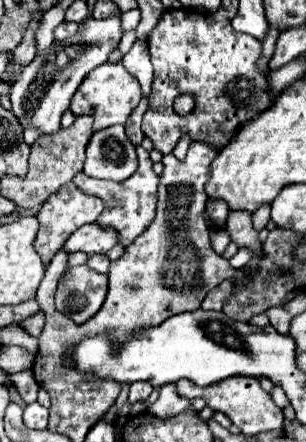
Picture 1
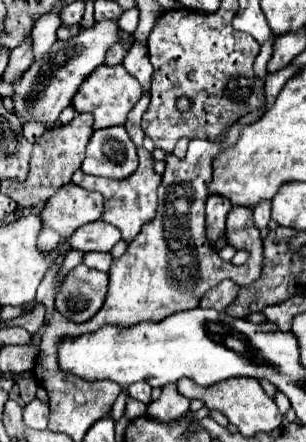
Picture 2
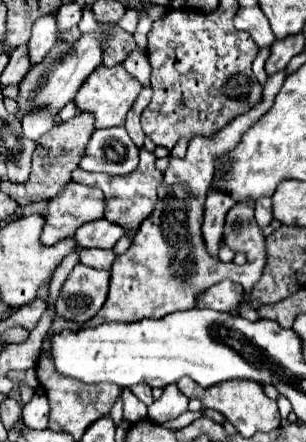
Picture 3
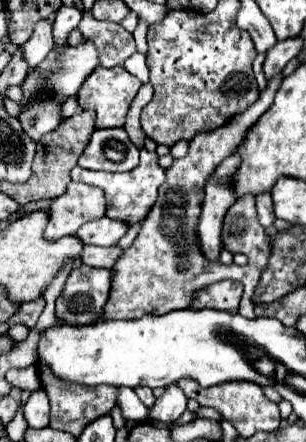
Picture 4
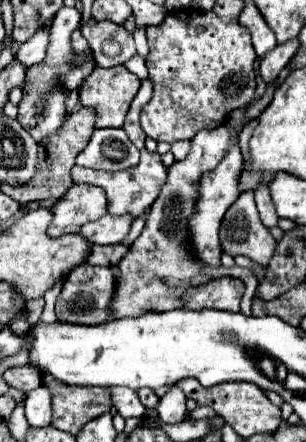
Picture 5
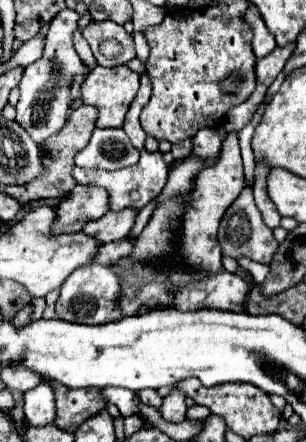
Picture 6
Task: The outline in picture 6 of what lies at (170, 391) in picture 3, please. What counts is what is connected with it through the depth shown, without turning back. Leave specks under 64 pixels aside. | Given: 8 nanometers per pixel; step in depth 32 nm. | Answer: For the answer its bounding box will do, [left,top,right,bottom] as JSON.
[160,390,186,422]

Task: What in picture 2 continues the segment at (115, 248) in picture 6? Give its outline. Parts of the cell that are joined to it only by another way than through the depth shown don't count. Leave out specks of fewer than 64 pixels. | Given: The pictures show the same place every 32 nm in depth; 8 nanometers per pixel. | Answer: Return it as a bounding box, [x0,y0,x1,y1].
[82,252,112,272]

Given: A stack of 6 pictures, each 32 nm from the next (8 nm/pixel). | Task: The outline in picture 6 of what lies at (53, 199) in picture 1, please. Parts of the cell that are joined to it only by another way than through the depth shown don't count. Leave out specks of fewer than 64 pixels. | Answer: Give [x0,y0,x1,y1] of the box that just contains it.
[52,186,108,232]

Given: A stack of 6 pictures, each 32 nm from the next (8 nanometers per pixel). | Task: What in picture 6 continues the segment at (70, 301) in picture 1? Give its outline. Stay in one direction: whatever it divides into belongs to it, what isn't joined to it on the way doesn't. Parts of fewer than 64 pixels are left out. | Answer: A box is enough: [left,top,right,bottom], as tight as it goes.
[56,264,122,324]

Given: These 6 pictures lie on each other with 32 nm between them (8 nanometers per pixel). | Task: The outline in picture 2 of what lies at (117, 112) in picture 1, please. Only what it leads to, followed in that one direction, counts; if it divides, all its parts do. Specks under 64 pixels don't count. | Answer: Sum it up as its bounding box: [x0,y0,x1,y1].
[72,64,142,128]

